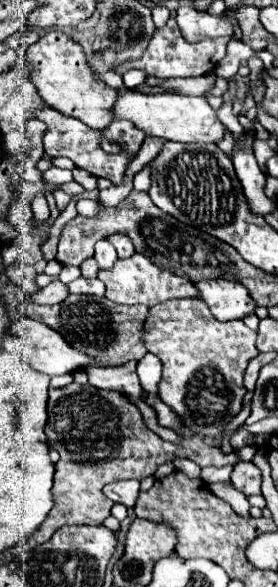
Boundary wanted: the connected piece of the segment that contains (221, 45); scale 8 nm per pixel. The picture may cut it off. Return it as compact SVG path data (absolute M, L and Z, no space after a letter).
M171 17L167 21L167 25L163 29L157 29L155 35L151 37L151 43L147 47L147 51L139 57L139 59L131 59L125 61L121 65L115 65L113 71L123 75L129 69L141 69L145 71L145 75L153 75L159 79L169 79L169 77L199 77L199 75L207 75L215 69L215 65L227 55L227 43L231 37L219 37L219 39L207 39L207 41L199 41L199 43L187 43L177 27L177 21Z

